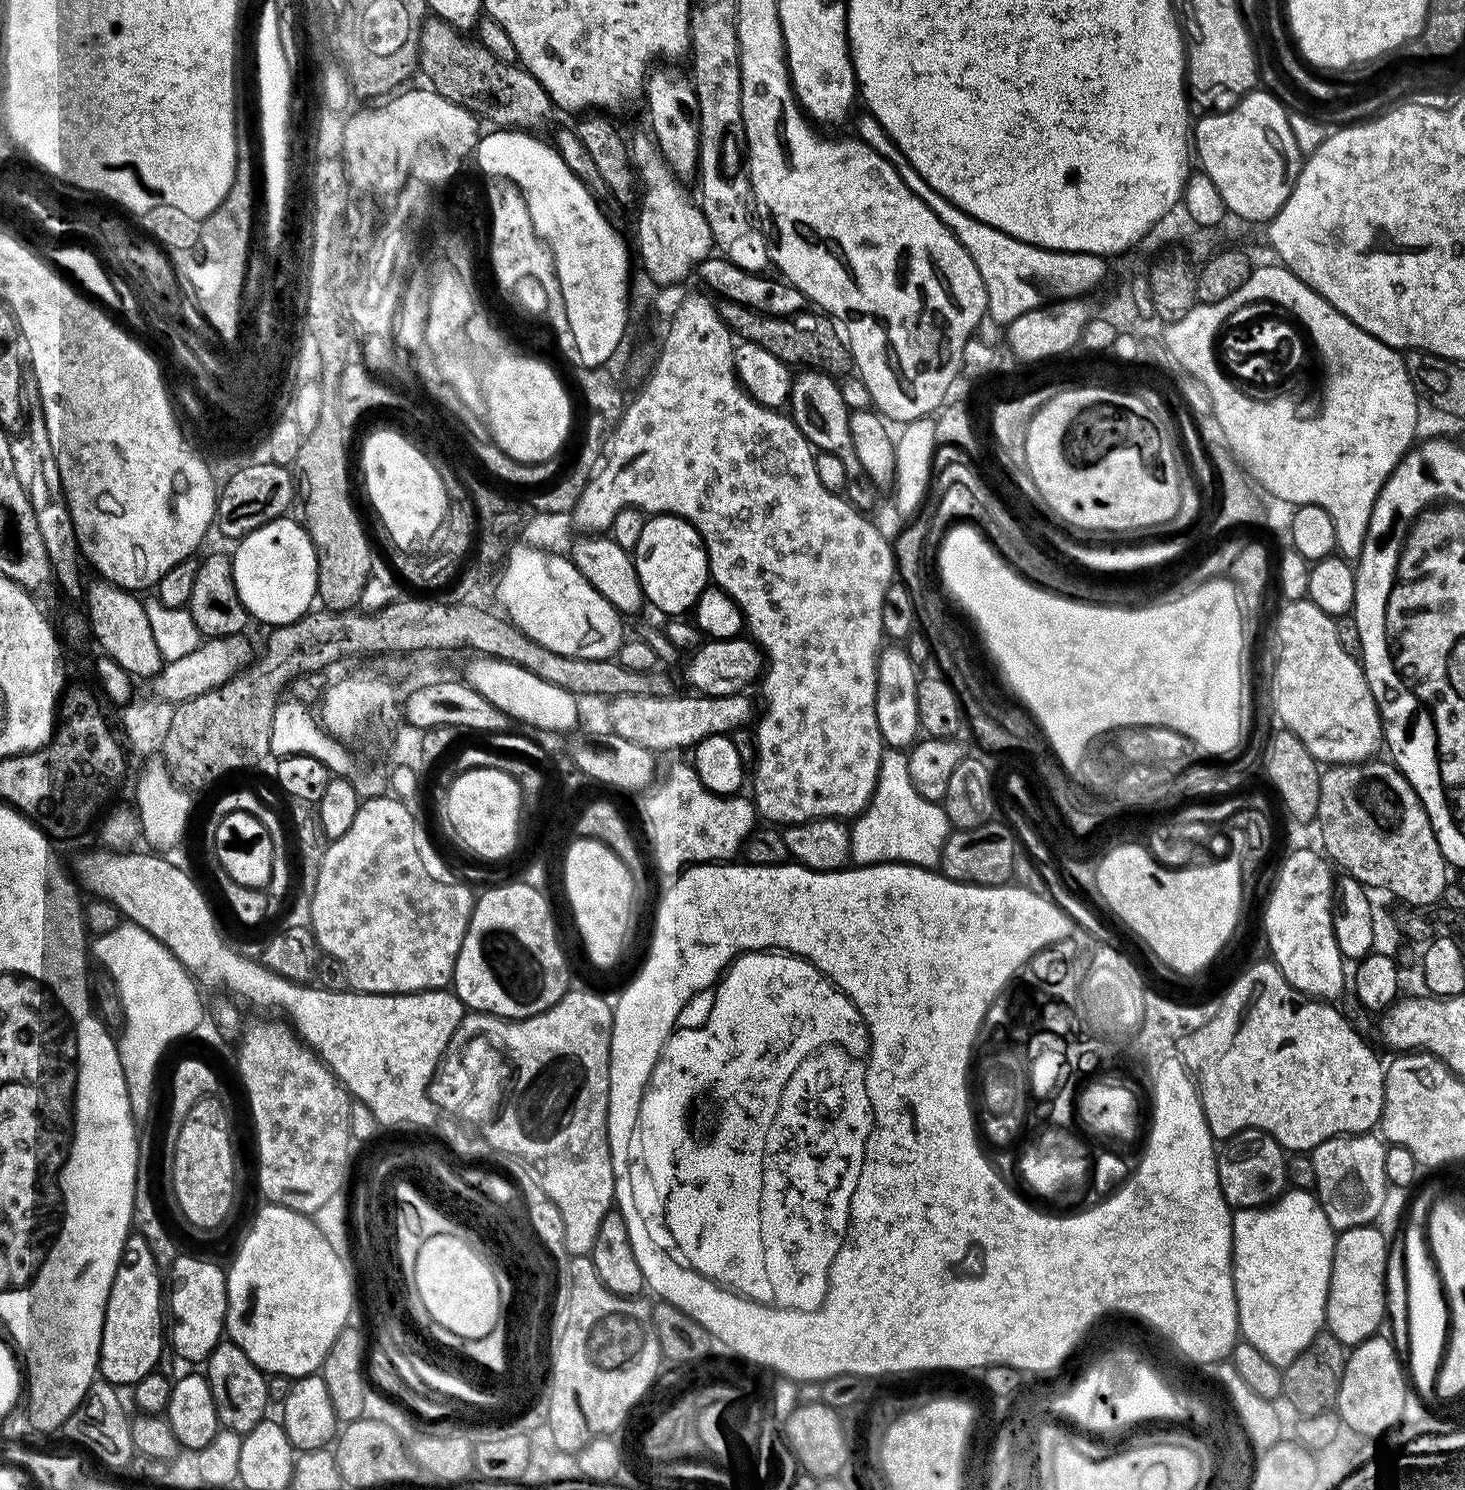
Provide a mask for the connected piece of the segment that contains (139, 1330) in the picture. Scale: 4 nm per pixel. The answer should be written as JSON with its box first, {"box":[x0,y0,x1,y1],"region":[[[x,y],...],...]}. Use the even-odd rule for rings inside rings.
{"box":[98,1234,166,1386],"region":[[[130,1234],[122,1246],[118,1270],[114,1274],[114,1282],[110,1286],[108,1301],[104,1307],[104,1325],[102,1326],[102,1338],[100,1339],[100,1363],[98,1365],[98,1372],[103,1379],[107,1380],[108,1383],[113,1386],[121,1386],[120,1384],[135,1386],[157,1371],[158,1366],[156,1366],[156,1363],[160,1360],[160,1351],[163,1350],[164,1344],[166,1348],[166,1320],[165,1317],[164,1320],[160,1317],[160,1304],[162,1308],[162,1296],[160,1300],[160,1276],[162,1276],[162,1270],[158,1266],[158,1262],[154,1260],[154,1255],[152,1255],[150,1250],[150,1242],[148,1242],[147,1238],[141,1234]]]}

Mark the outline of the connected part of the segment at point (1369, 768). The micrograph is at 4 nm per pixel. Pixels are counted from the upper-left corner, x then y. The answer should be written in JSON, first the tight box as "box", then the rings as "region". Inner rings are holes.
{"box":[1316,758,1449,909],"region":[[[1369,758],[1359,764],[1334,764],[1325,767],[1320,773],[1319,806],[1316,827],[1320,830],[1323,853],[1361,884],[1372,888],[1385,888],[1392,896],[1405,900],[1405,905],[1413,909],[1423,909],[1423,904],[1432,904],[1444,894],[1445,877],[1436,872],[1449,871],[1438,846],[1438,838],[1430,826],[1430,818],[1421,806],[1416,791],[1391,762],[1383,764],[1380,758]]]}

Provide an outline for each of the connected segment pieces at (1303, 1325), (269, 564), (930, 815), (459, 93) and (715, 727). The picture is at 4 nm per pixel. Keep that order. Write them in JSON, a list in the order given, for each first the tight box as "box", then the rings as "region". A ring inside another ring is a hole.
[{"box":[1232,1190,1337,1366],"region":[[[1288,1190],[1279,1200],[1262,1208],[1242,1208],[1233,1211],[1232,1214],[1232,1277],[1234,1278],[1234,1290],[1236,1291],[1236,1305],[1238,1306],[1238,1318],[1240,1319],[1239,1335],[1249,1344],[1253,1344],[1271,1364],[1287,1366],[1309,1348],[1312,1341],[1321,1335],[1326,1324],[1324,1311],[1328,1305],[1328,1291],[1330,1290],[1330,1274],[1332,1273],[1332,1259],[1336,1249],[1337,1233],[1330,1226],[1326,1214],[1322,1210],[1319,1200],[1311,1191]]]},{"box":[230,518,317,626],"region":[[[277,518],[266,522],[247,532],[235,548],[236,553],[230,556],[232,581],[253,621],[261,620],[267,626],[290,624],[313,607],[317,599],[316,551],[308,531],[296,519]]]},{"box":[849,747,951,868],"region":[[[885,747],[883,754],[880,756],[879,776],[876,779],[872,797],[860,816],[849,827],[849,838],[851,840],[849,855],[851,861],[858,866],[878,863],[903,863],[934,868],[939,865],[941,850],[944,848],[951,830],[951,822],[947,818],[943,807],[924,796],[912,783],[907,755],[901,749]]]},{"box":[418,18,554,130],"region":[[[437,18],[425,19],[420,28],[418,68],[433,92],[476,113],[477,117],[493,120],[500,130],[540,130],[554,113],[548,92],[523,66],[504,64],[477,43]]]},{"box":[606,692,756,754],"region":[[[744,692],[726,696],[688,695],[692,696],[673,694],[669,697],[648,697],[622,694],[613,697],[607,703],[609,706],[606,710],[609,729],[614,734],[659,754],[666,750],[693,747],[704,737],[727,735],[743,729],[751,723],[756,712],[748,694]]]}]

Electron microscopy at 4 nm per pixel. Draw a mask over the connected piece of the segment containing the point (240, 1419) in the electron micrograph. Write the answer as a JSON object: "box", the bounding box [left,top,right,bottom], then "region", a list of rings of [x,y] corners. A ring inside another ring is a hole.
{"box":[206,1342,269,1434],"region":[[[224,1342],[206,1361],[206,1379],[216,1403],[216,1413],[221,1425],[232,1432],[243,1434],[254,1430],[265,1419],[268,1408],[269,1377],[246,1358],[238,1345]]]}

